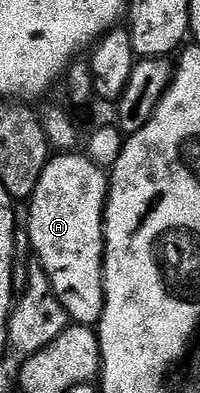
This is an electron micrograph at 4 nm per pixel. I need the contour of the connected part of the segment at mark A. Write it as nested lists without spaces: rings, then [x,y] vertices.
[[[59,153],[48,158],[41,181],[29,200],[29,237],[36,260],[43,262],[42,274],[51,282],[55,296],[65,305],[68,320],[75,325],[95,325],[103,315],[103,221],[107,209],[109,175],[86,154]]]

